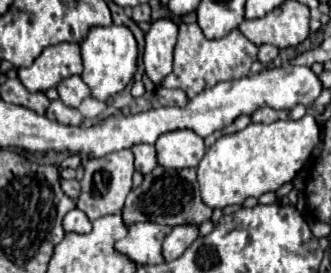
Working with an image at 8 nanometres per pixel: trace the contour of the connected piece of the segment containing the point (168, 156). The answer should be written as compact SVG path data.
M174 130L158 138L156 142L158 164L164 168L196 168L206 154L204 138L192 130Z

